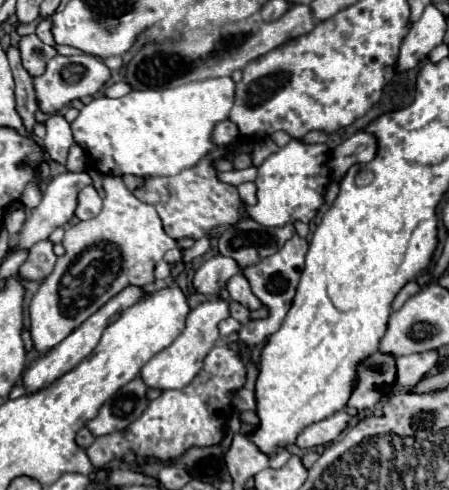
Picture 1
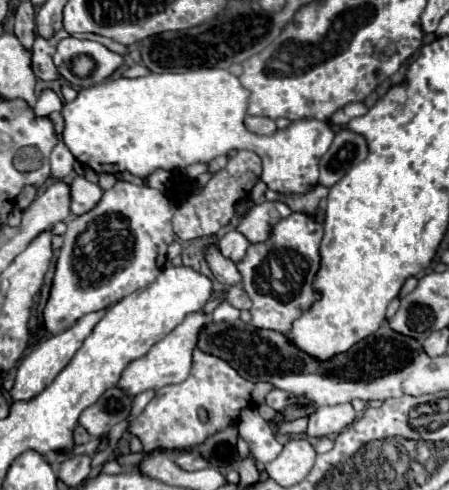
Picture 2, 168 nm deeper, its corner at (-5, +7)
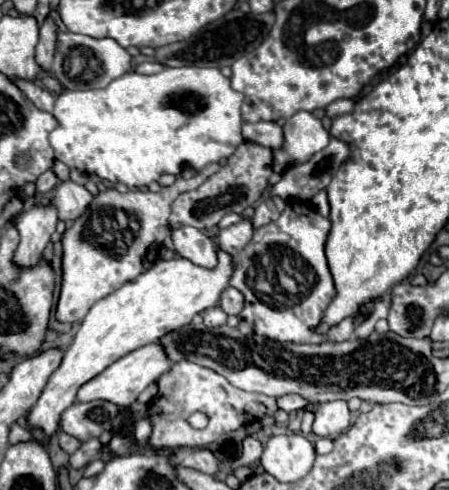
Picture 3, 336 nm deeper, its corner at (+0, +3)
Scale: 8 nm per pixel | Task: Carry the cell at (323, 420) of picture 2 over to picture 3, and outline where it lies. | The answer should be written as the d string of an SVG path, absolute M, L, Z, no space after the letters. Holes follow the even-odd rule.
M347 401L321 403L315 411L313 431L319 437L337 437L349 427L349 419L351 419L351 413L347 407Z

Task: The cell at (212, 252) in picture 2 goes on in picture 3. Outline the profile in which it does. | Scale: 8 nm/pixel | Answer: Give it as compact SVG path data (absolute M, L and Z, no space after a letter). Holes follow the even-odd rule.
M177 227L171 229L171 239L181 257L187 257L189 261L209 269L217 265L215 245L203 231L195 227Z

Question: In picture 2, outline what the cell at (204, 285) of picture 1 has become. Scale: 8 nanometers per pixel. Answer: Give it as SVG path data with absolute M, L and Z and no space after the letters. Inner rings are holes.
M230 231L226 233L220 241L218 241L218 247L220 247L220 253L224 257L228 257L230 261L238 263L242 261L242 257L246 255L246 249L248 249L248 239L244 235L240 235L238 231Z

